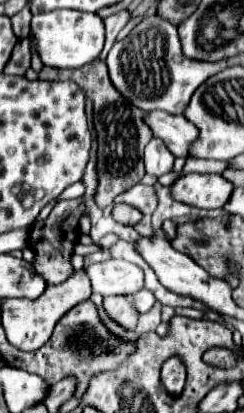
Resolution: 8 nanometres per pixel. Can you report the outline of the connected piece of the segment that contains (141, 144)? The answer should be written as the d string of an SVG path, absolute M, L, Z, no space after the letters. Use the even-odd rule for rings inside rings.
M96 60L92 64L86 64L76 70L60 70L60 68L48 68L44 66L40 70L42 80L72 80L76 82L88 96L88 100L94 102L94 128L98 132L98 192L96 192L96 204L108 206L112 200L138 184L144 178L144 148L148 140L152 138L152 130L144 124L146 112L124 100L116 88L112 88L108 78L108 68L104 60Z

